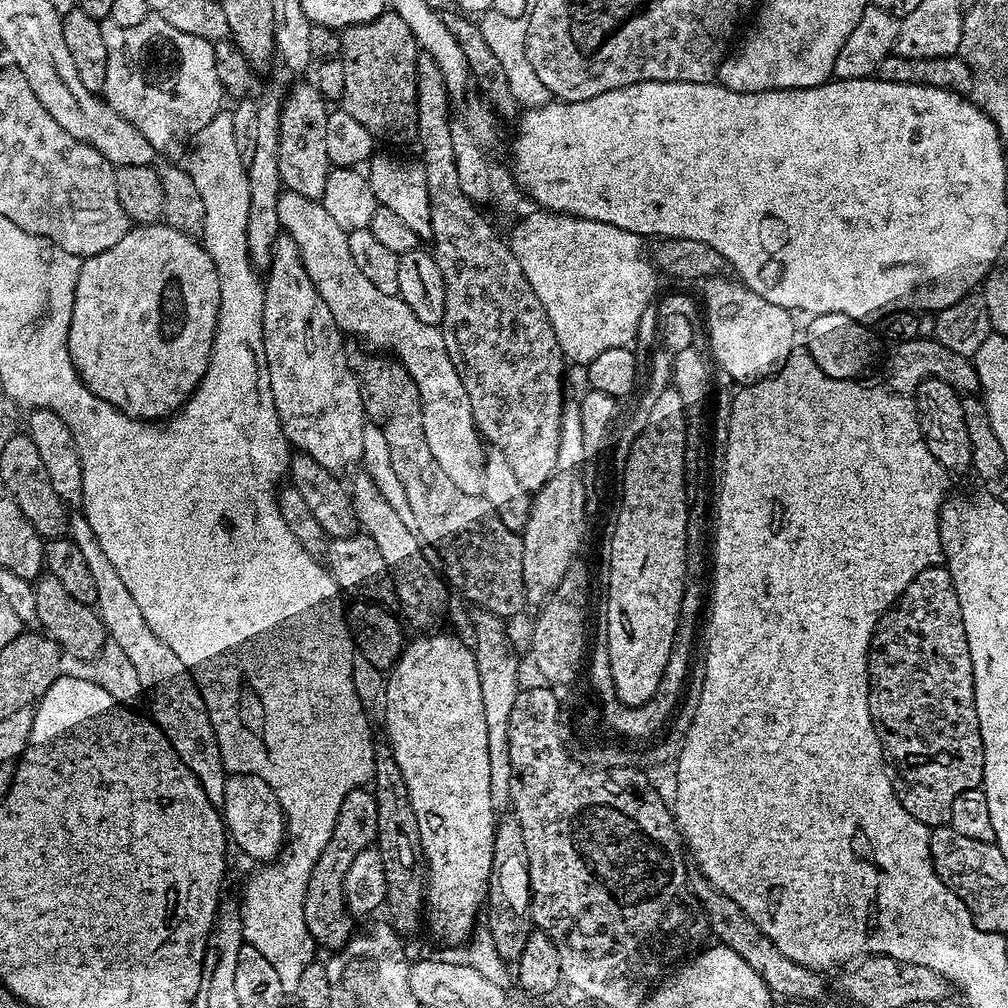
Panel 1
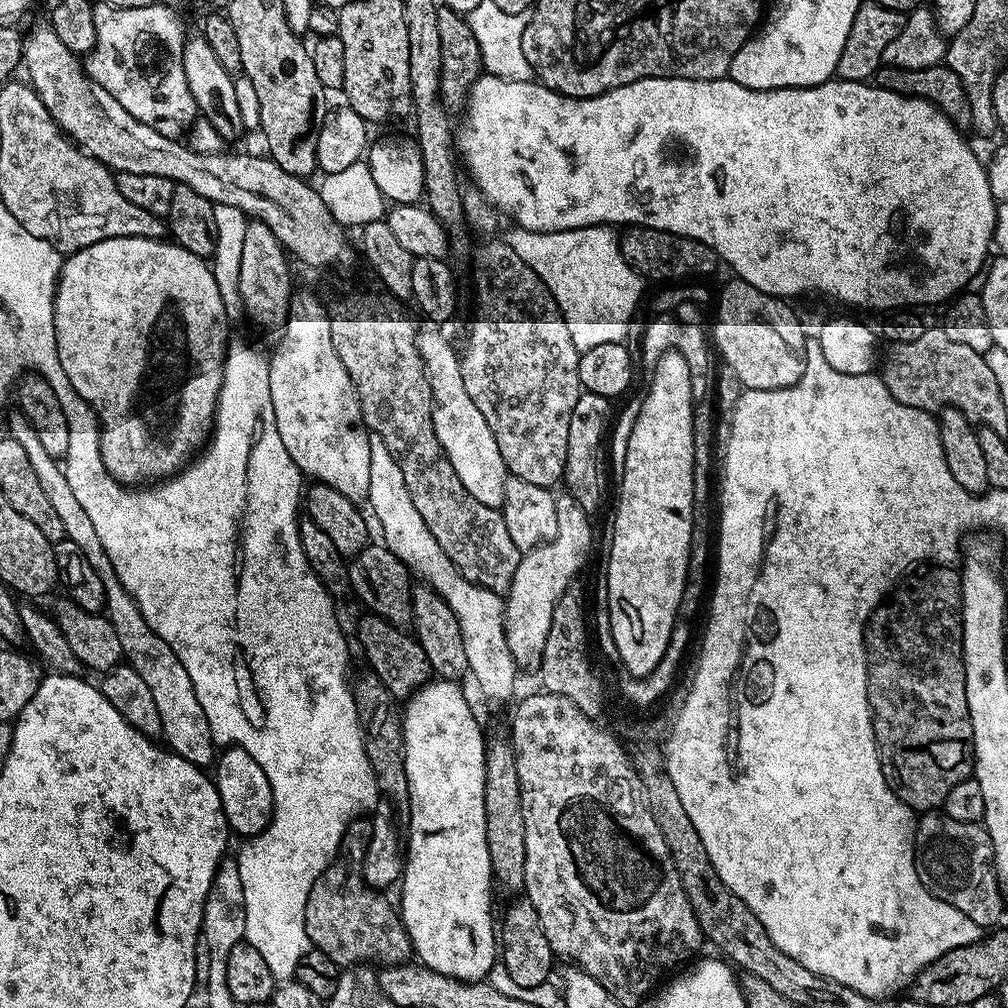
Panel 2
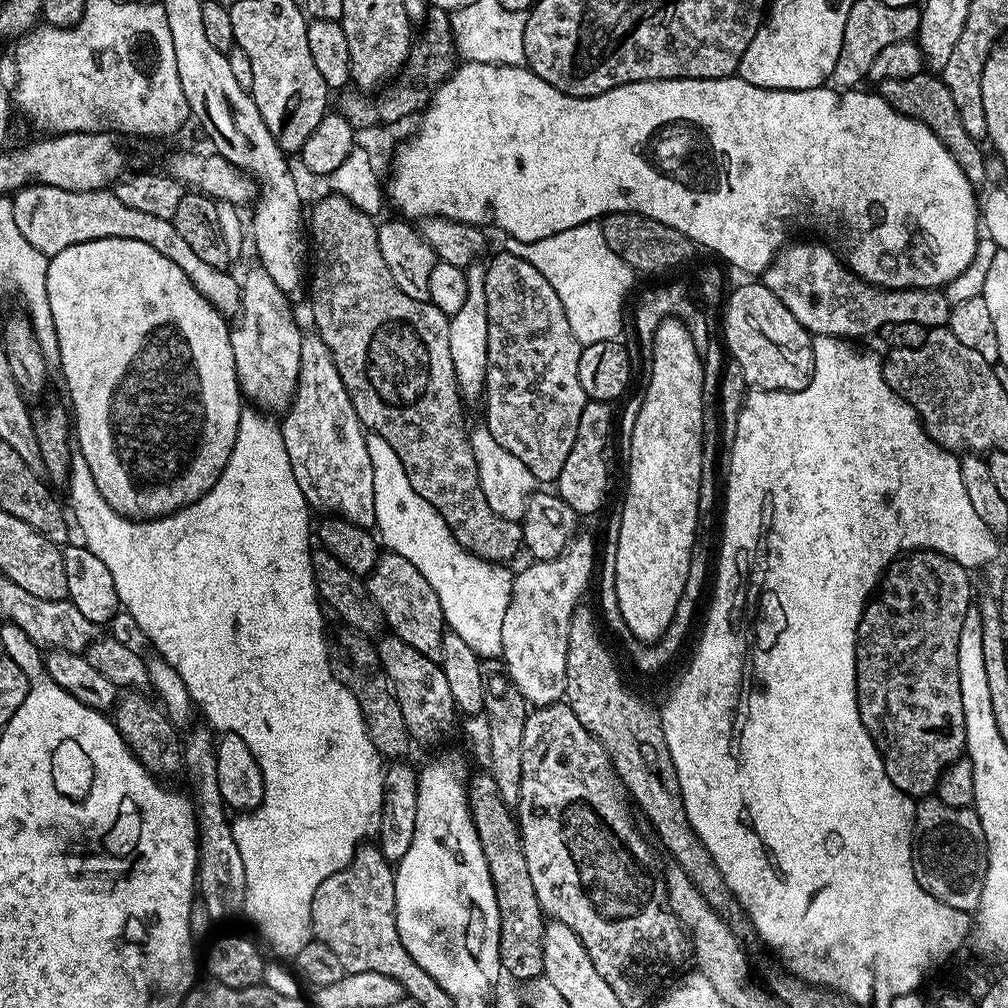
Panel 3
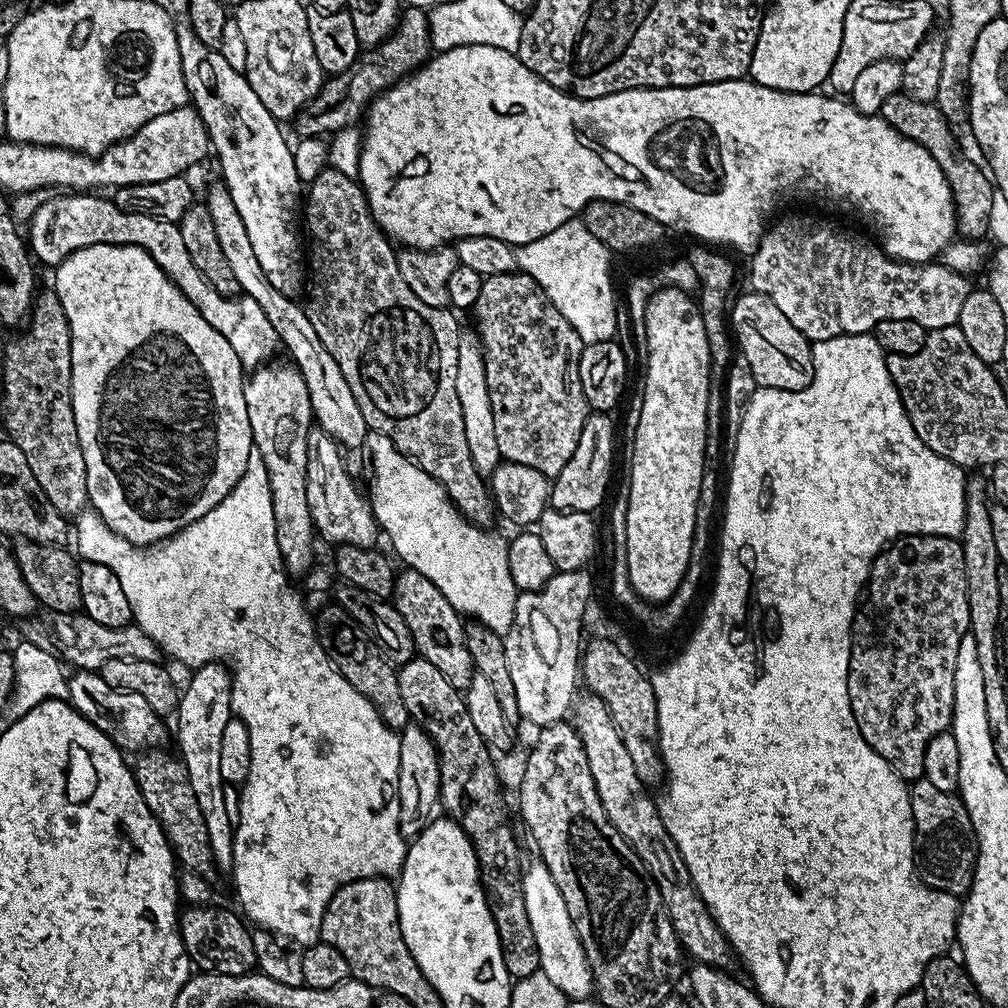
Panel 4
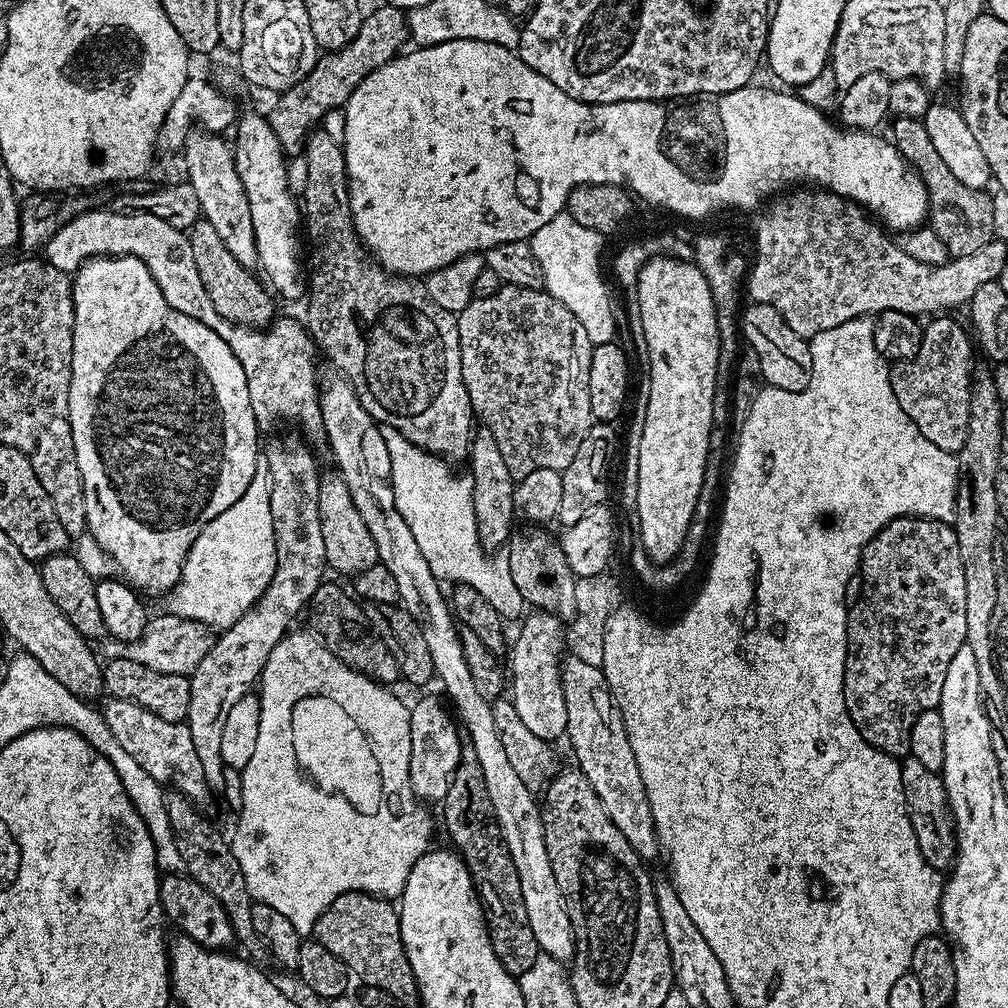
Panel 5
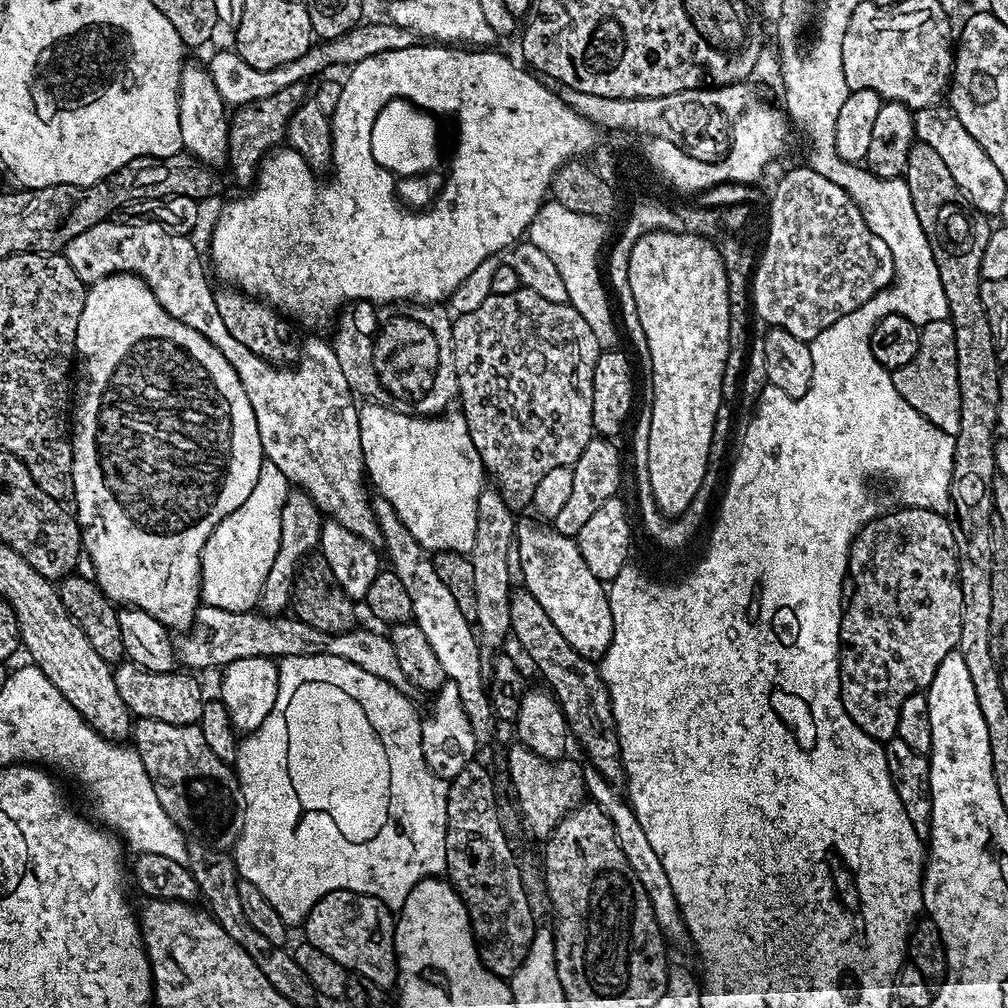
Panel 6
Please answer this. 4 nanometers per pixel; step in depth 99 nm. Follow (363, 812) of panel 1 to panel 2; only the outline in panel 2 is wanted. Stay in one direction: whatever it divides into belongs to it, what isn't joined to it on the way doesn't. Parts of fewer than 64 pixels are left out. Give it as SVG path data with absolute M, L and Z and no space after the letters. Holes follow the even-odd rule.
M352 820L344 832L336 856L318 874L306 898L304 929L309 945L317 948L336 965L355 966L381 960L381 965L403 964L413 959L412 939L400 921L399 911L387 900L387 895L368 887L362 874L364 855L370 842L372 821Z

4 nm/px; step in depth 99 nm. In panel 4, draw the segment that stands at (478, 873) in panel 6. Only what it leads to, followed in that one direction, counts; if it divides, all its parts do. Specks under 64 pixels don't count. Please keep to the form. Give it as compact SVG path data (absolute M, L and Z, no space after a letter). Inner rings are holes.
M417 654L411 660L399 665L396 677L398 678L398 686L400 687L400 697L406 706L409 717L421 728L426 730L426 734L434 742L437 754L440 755L440 804L445 808L447 815L454 821L462 831L468 835L468 839L472 843L472 849L476 855L476 861L480 867L480 884L484 887L484 895L488 898L488 905L492 911L494 918L494 926L498 930L498 942L502 950L502 962L506 962L506 970L513 981L526 978L530 974L534 974L540 970L540 959L538 958L538 942L534 942L534 930L530 930L530 918L526 915L526 898L522 898L522 882L520 877L524 874L525 865L520 864L520 844L516 841L516 832L512 829L512 820L508 817L508 808L504 805L504 792L500 789L500 776L496 773L496 764L492 761L494 755L493 749L488 741L482 738L482 734L478 734L478 729L474 727L474 721L470 718L470 710L466 710L466 702L464 701L461 689L455 688L450 682L446 682L446 674L442 674L442 670L438 670L438 666L434 666L434 662L426 662L424 657Z

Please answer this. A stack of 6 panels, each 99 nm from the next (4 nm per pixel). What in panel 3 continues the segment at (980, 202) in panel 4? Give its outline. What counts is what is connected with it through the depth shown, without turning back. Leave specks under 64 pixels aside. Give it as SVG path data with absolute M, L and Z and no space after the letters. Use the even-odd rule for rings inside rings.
M922 70L916 76L899 76L882 80L878 84L878 95L903 116L921 120L938 138L938 142L942 142L942 146L950 150L950 154L962 168L962 174L966 174L966 178L973 186L985 183L986 152L980 149L983 147L974 138L970 138L968 131L962 127L962 117L958 115L958 106L954 106L954 98L939 75L929 74Z

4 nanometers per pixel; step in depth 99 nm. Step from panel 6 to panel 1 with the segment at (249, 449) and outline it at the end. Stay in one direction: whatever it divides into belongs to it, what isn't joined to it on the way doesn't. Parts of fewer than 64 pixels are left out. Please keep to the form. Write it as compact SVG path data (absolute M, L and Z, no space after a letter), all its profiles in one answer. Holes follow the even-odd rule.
M159 223L132 226L110 250L81 263L69 320L68 354L80 381L131 420L160 422L179 412L208 369L220 319L220 275L214 270L211 251L200 242Z

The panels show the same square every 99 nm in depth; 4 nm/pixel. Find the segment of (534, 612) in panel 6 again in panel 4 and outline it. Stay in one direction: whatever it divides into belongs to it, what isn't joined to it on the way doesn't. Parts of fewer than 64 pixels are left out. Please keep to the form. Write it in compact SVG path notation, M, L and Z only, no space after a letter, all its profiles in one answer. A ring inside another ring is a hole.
M585 691L575 697L570 716L574 721L577 734L582 738L582 746L586 750L586 762L590 762L590 774L594 778L594 790L602 802L602 810L606 810L606 818L612 823L614 830L618 830L618 834L622 834L622 838L626 838L630 850L634 850L634 854L638 854L638 858L642 858L650 878L654 878L654 882L658 886L658 894L664 903L664 912L670 918L681 949L684 949L687 955L689 952L695 963L708 964L711 968L721 970L731 969L732 960L734 964L732 944L724 937L722 930L714 922L706 902L702 902L702 898L690 878L690 870L686 870L686 862L682 858L674 838L670 838L663 818L660 817L660 804L657 801L652 801L652 796L648 793L651 792L649 785L644 784L642 778L638 778L638 774L634 770L634 760L627 753L626 744L622 742L620 732L614 726L614 718L610 718L610 710L606 706L606 702L595 696L593 692Z

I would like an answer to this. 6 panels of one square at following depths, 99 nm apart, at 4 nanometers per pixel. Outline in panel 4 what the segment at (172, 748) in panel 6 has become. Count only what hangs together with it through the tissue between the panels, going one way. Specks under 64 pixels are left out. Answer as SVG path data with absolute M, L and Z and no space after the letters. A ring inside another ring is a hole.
M73 671L68 676L67 699L71 707L81 712L95 731L106 734L116 744L117 749L129 748L132 754L139 754L149 748L161 747L165 743L165 721L154 710L150 710L146 698L114 690L107 682L102 682L99 671Z

